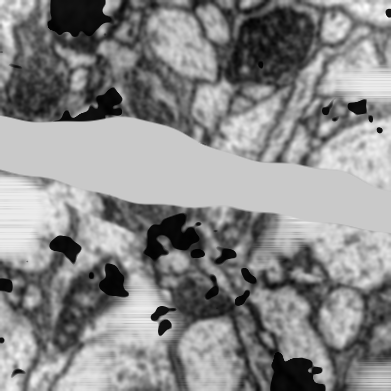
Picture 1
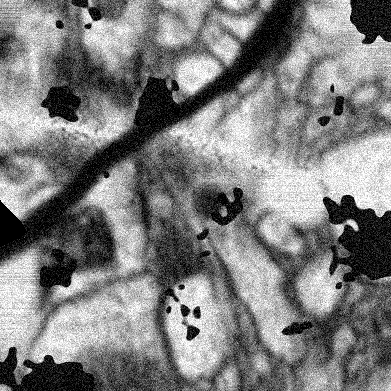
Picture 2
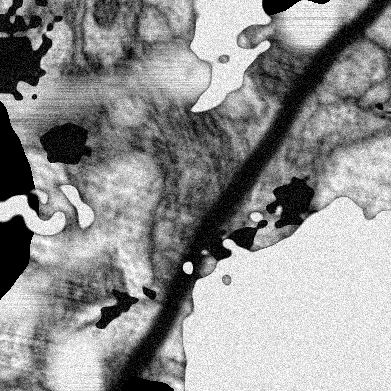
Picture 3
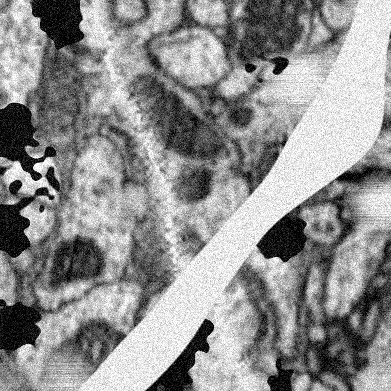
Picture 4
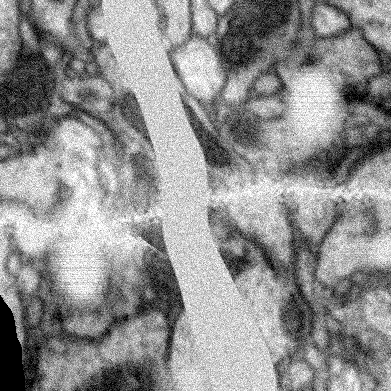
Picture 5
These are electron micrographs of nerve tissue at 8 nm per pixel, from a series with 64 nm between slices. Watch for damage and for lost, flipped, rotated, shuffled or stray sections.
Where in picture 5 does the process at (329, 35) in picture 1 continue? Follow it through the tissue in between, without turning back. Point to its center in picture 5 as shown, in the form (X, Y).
(328, 21)

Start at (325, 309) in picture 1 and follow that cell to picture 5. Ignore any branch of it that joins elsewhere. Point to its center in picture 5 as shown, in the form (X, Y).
(345, 248)

